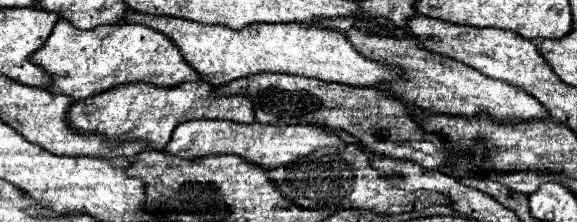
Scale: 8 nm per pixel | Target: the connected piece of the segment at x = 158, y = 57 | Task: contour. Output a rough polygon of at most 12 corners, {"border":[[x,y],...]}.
{"border":[[59,18],[31,56],[51,92],[83,100],[129,82],[201,76],[141,24]]}

